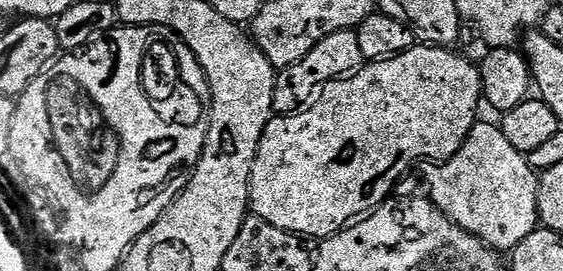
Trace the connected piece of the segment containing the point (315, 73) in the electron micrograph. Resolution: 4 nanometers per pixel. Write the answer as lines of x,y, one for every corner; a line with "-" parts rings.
357,29
332,32
332,36
324,36
304,60
287,66
285,70
277,71
274,80
274,114
285,116
299,114
314,101
322,87
338,78
348,78
357,70
362,69
364,59
360,52
360,40

